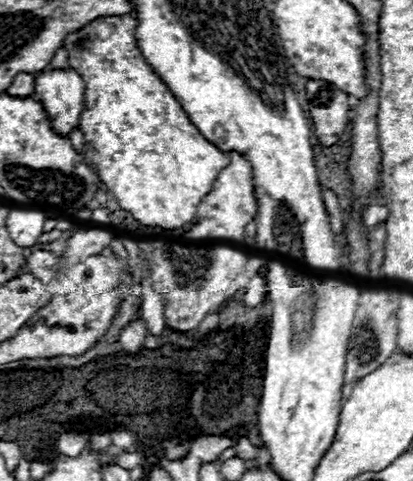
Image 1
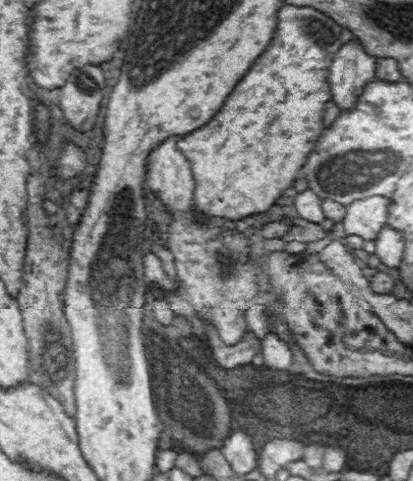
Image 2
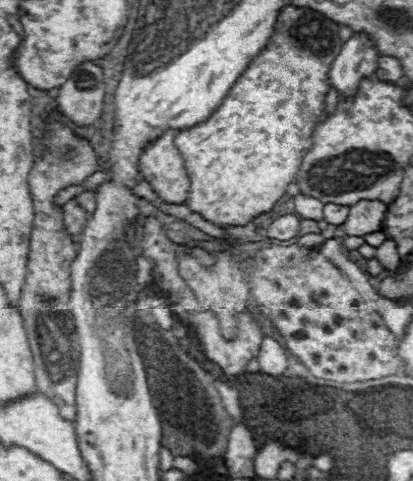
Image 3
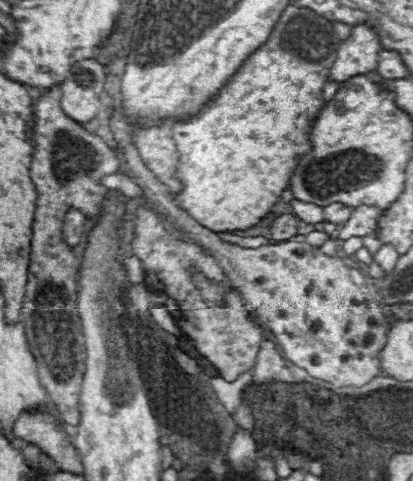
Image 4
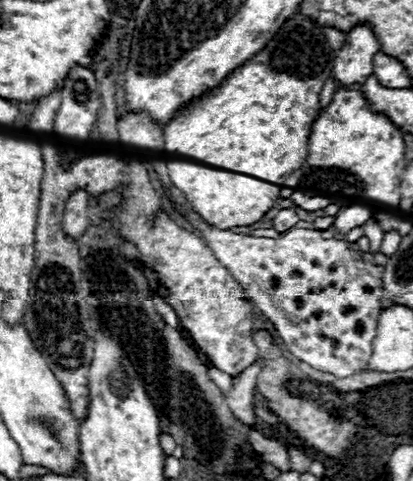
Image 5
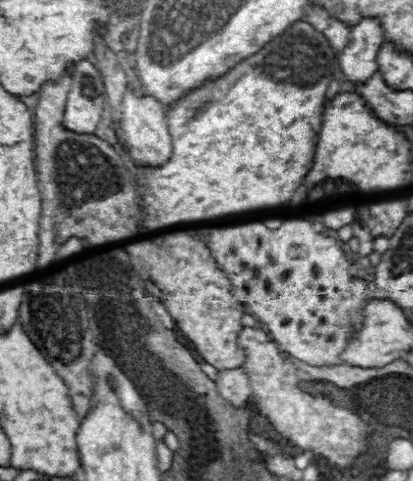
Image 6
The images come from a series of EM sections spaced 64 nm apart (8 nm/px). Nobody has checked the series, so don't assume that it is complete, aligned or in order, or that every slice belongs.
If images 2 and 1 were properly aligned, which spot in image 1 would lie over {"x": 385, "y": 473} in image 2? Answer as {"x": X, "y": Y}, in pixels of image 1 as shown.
{"x": 29, "y": 465}

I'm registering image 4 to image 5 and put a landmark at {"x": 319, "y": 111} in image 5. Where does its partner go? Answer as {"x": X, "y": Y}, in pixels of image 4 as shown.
{"x": 322, "y": 100}

